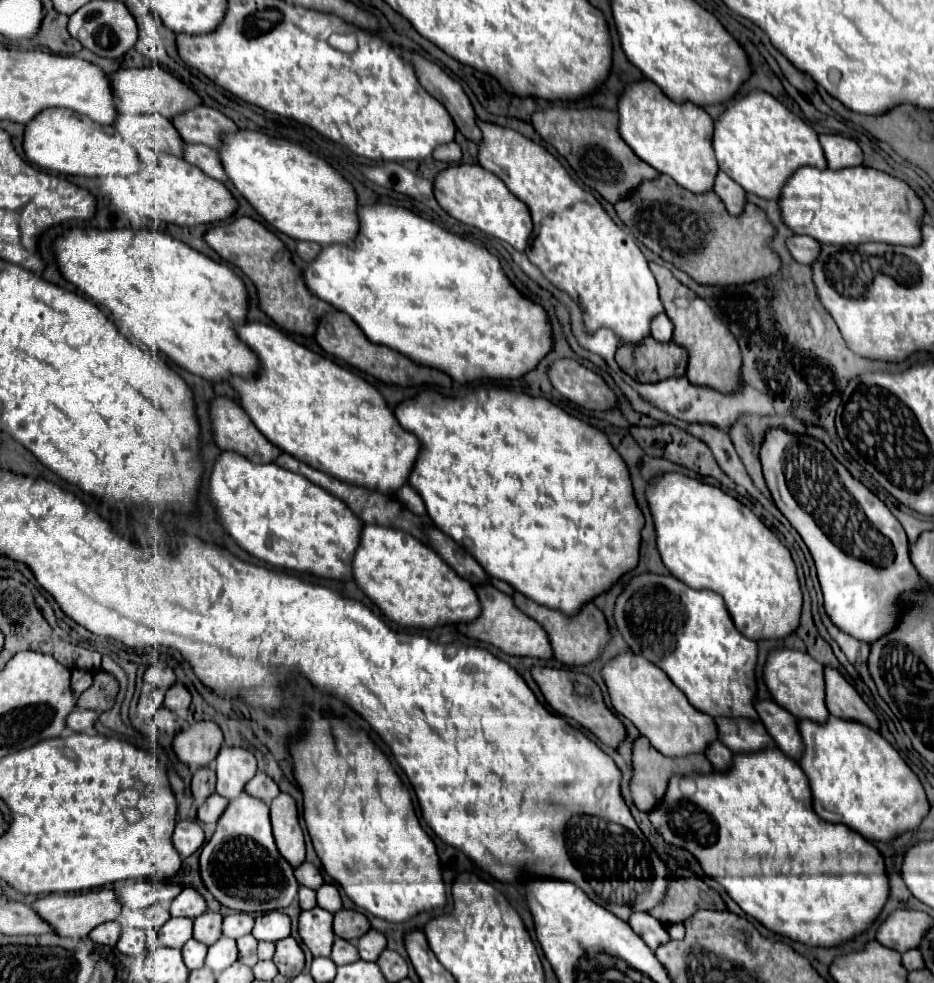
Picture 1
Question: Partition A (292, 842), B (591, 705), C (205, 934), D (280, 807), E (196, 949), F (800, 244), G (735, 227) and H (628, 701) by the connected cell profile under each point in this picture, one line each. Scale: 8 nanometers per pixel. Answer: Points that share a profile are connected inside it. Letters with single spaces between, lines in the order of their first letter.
A D
B
C
E
F
G
H

